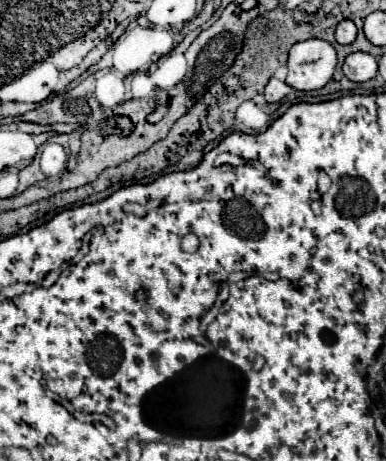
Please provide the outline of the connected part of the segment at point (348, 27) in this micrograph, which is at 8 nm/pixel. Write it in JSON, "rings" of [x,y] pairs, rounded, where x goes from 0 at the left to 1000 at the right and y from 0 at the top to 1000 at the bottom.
{"rings":[[[904,41],[883,46],[883,50],[873,54],[873,63],[868,63],[868,85],[873,85],[873,93],[909,93],[909,89],[920,85],[920,76],[925,76],[925,59],[920,59],[920,50],[904,46]]]}

